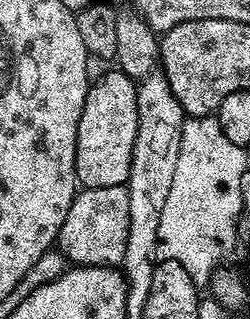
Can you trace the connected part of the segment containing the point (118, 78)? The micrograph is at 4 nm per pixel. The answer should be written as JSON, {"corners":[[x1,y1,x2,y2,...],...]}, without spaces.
{"corners":[[121,71,106,73,90,86,80,127,76,135,76,175,82,189,116,187,130,180,132,147,136,143,138,112,136,95,138,86,129,75]]}

